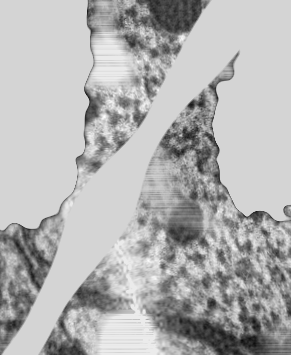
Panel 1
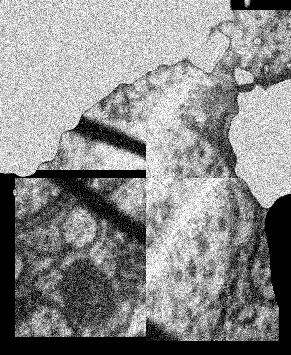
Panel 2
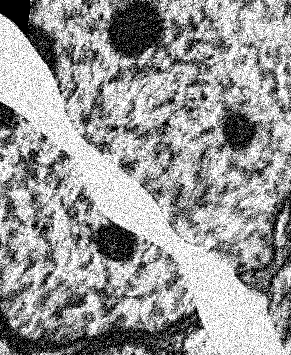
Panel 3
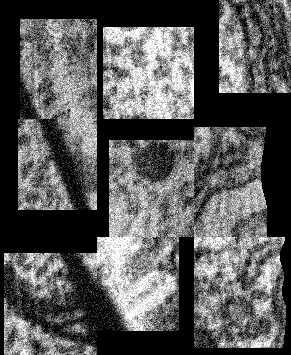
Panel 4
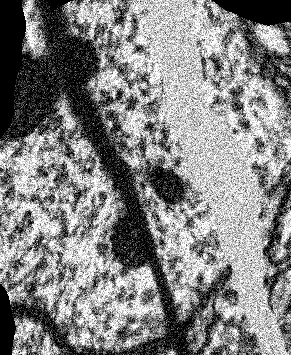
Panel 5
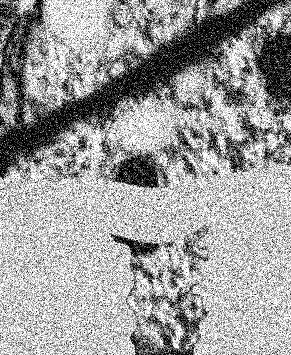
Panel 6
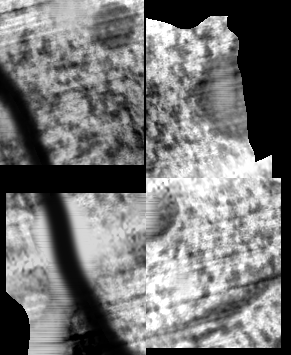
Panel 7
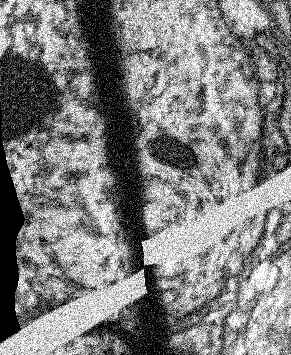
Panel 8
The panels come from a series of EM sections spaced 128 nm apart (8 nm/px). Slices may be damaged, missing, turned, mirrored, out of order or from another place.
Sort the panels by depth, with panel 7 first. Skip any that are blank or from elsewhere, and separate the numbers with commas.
7, 5, 8, 2, 4, 3, 6, 1

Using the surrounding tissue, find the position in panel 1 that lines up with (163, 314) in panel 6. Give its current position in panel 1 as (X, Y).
(218, 290)

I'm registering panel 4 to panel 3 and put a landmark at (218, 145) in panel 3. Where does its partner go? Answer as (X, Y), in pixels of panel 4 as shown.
(135, 180)

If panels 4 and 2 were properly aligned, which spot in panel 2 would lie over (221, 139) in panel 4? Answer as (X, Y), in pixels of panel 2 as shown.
(237, 287)

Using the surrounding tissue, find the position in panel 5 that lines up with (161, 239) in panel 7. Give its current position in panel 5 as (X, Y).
(118, 267)

